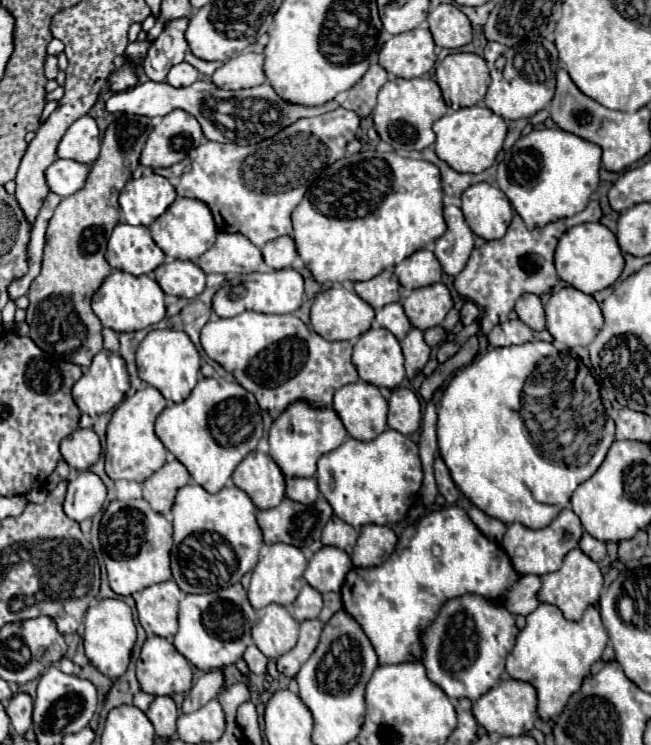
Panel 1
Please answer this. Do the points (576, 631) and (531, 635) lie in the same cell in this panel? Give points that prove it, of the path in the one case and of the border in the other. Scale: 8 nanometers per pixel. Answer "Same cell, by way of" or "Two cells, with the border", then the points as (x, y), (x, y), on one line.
Same cell, by way of (533, 643)

